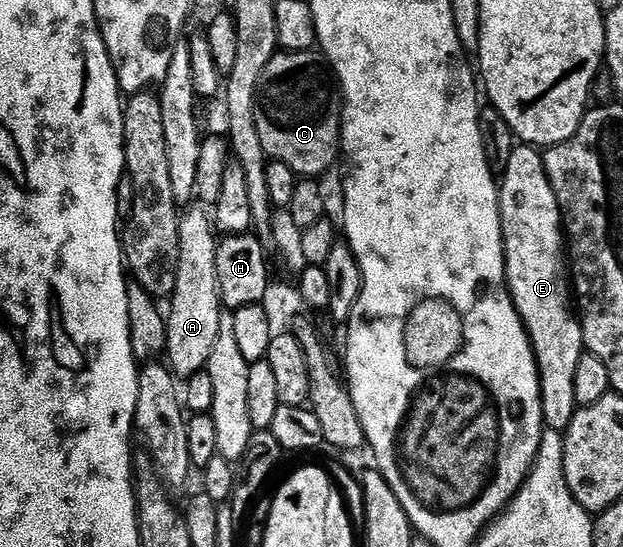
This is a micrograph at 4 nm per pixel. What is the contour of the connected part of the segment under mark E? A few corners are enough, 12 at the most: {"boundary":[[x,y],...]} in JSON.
{"boundary":[[543,153],[501,173],[507,280],[548,430],[575,418],[585,352]]}

